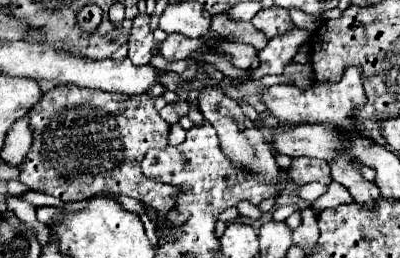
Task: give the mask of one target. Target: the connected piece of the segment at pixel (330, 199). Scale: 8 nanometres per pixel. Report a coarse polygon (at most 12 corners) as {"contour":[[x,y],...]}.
{"contour":[[335,181],[311,203],[315,211],[353,203],[353,195]]}

